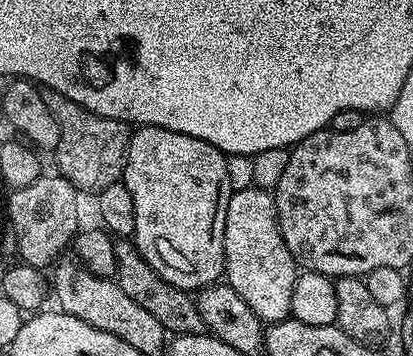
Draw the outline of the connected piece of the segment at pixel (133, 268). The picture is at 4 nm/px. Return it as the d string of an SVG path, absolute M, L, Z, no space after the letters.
M117 241L114 242L114 247L117 262L115 282L121 286L123 293L127 293L127 297L131 297L131 301L143 305L143 309L147 309L147 313L151 313L151 317L155 317L155 321L159 321L159 325L163 325L166 332L174 336L206 334L207 328L203 317L199 317L196 298L190 292L159 277L159 273L155 273L155 269L147 265L147 261L137 252L132 242Z

